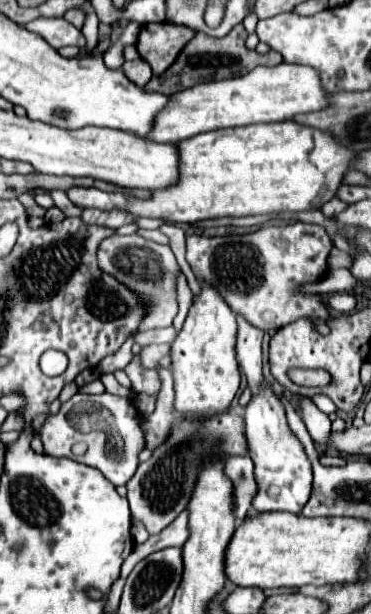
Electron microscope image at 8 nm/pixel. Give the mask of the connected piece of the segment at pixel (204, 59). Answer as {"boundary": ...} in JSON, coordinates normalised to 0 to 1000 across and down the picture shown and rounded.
{"boundary":[[[647,37],[623,47],[617,57],[606,57],[601,64],[574,64],[553,54],[526,54],[526,60],[493,77],[493,83],[482,86],[482,93],[472,96],[472,103],[450,112],[450,122],[418,122],[407,125],[407,132],[391,138],[391,145],[402,151],[439,151],[439,155],[466,155],[477,148],[493,148],[504,142],[520,142],[531,135],[547,132],[585,132],[585,129],[623,129],[623,125],[650,125],[666,122],[677,112],[714,106],[714,109],[741,109],[752,106],[763,96],[747,83],[725,83],[714,90],[693,86],[693,83],[671,83],[660,77],[660,64],[666,50]]]}

